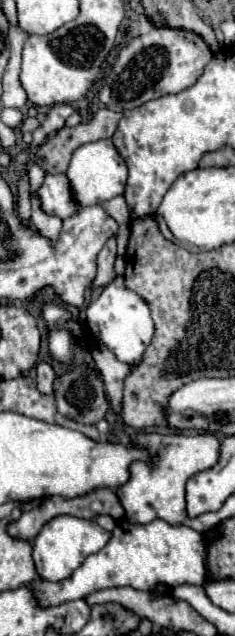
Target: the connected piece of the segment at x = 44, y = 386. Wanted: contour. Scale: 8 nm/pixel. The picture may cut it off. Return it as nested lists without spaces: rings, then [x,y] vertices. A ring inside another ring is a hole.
[[[40,362],[40,364],[36,366],[34,378],[36,378],[36,384],[38,384],[38,390],[40,390],[40,394],[50,394],[50,392],[52,392],[54,370],[52,370],[52,366],[50,366],[50,364],[46,364],[46,362]]]

